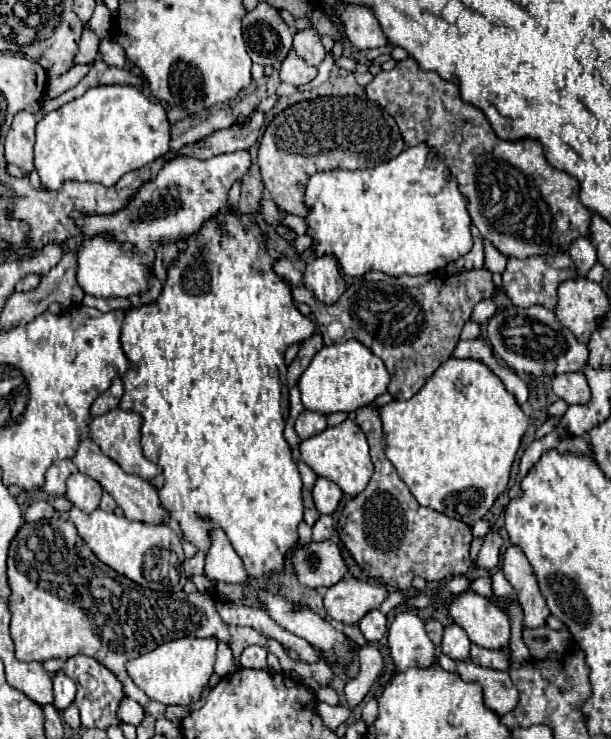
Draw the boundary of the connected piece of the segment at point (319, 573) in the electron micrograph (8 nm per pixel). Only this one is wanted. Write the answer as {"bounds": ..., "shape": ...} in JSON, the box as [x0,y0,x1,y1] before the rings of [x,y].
{"bounds":[291,540,347,588],"shape":[[[333,540],[311,542],[307,548],[295,548],[291,554],[295,574],[309,588],[329,588],[347,576],[347,564]]]}

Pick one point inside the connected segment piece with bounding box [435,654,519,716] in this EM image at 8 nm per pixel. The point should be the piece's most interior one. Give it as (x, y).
(499, 694)

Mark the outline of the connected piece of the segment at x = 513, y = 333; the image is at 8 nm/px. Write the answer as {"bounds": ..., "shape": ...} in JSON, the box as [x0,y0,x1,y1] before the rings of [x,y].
{"bounds":[487,302,587,376],"shape":[[[503,302],[497,314],[489,320],[487,338],[493,346],[493,352],[515,372],[533,374],[533,376],[553,376],[563,372],[579,372],[587,364],[587,344],[579,342],[571,330],[563,328],[555,318],[555,312],[539,304],[531,308],[515,308],[511,302]]]}

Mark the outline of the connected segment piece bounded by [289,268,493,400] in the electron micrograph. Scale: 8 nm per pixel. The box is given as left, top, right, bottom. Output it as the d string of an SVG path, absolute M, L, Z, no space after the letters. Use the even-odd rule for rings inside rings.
M485 268L461 272L457 276L433 278L431 282L415 288L401 288L389 282L359 280L353 282L331 306L319 302L315 294L305 286L289 284L289 288L295 302L303 302L313 310L325 344L333 342L327 334L327 326L333 320L339 320L345 326L343 340L355 338L361 344L367 344L367 348L371 348L371 352L375 352L385 362L391 374L389 394L395 400L409 400L425 386L435 370L451 358L463 324L471 318L473 306L479 300L493 296L491 272Z

